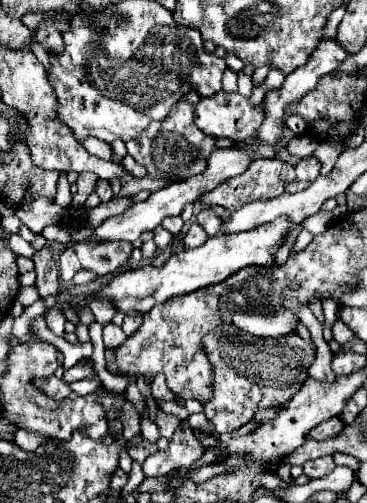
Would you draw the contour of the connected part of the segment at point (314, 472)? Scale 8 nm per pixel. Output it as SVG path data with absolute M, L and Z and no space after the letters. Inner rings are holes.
M323 456L323 458L317 458L317 460L307 460L305 466L303 466L303 472L309 476L309 478L323 478L325 474L332 472L336 464L332 456Z

